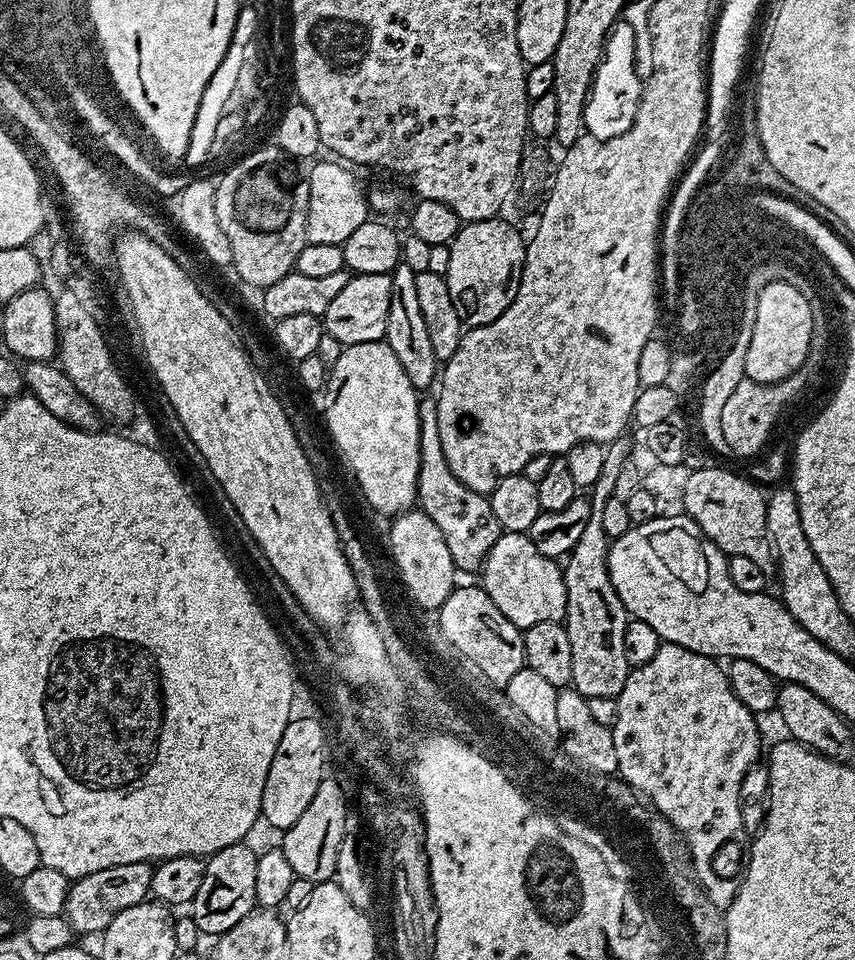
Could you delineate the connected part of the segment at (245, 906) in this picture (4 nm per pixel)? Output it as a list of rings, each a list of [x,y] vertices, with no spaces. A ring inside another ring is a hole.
[[[241,842],[234,846],[226,846],[218,850],[206,860],[206,874],[202,878],[202,886],[198,894],[194,894],[190,905],[192,921],[202,934],[210,934],[215,938],[222,935],[230,926],[238,926],[246,914],[257,907],[254,894],[254,873],[258,871],[257,853],[247,848],[247,843]]]

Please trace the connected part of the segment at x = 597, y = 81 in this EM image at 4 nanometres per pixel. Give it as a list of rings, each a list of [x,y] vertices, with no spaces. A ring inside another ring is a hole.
[[[620,19],[614,23],[608,39],[605,40],[604,53],[592,80],[588,104],[584,108],[585,133],[599,141],[609,141],[610,138],[624,134],[633,125],[643,85],[644,82],[636,74],[634,62],[634,29]]]

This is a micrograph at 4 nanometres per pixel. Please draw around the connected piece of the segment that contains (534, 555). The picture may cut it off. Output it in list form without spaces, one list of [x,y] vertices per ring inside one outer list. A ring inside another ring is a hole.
[[[504,532],[494,542],[490,554],[484,559],[482,587],[486,594],[522,630],[538,626],[538,622],[563,621],[568,615],[566,582],[561,565],[538,554],[538,546],[523,532]]]

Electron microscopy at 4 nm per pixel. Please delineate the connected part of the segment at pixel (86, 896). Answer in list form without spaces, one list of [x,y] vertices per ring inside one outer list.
[[[145,860],[107,867],[105,870],[95,871],[94,874],[77,877],[69,885],[65,919],[75,933],[103,933],[118,913],[130,906],[143,903],[149,897],[152,880],[153,865]]]

